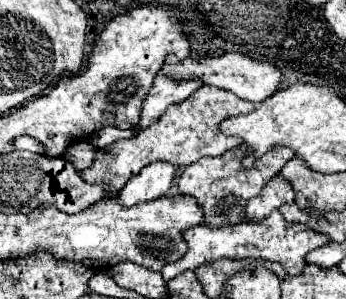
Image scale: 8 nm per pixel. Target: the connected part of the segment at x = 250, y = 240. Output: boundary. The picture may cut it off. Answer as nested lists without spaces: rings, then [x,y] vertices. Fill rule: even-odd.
[[[274,211],[270,217],[266,217],[266,221],[262,223],[240,223],[240,225],[234,225],[234,227],[224,227],[224,229],[208,229],[204,225],[196,225],[196,227],[190,227],[186,231],[182,231],[184,235],[184,241],[188,243],[188,251],[184,253],[184,257],[176,263],[170,263],[162,269],[162,277],[164,281],[170,281],[174,279],[176,275],[180,275],[182,271],[188,271],[188,269],[196,269],[204,263],[210,263],[210,261],[220,261],[220,259],[230,259],[230,261],[240,261],[240,259],[266,259],[266,261],[276,261],[284,267],[284,271],[288,275],[298,275],[306,261],[306,253],[316,249],[316,247],[322,247],[324,243],[328,243],[330,239],[312,231],[310,227],[306,225],[298,225],[298,223],[288,223],[280,211]]]

